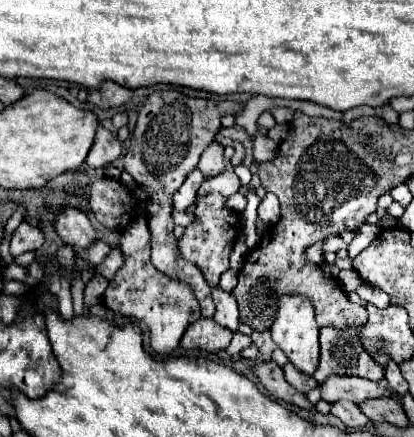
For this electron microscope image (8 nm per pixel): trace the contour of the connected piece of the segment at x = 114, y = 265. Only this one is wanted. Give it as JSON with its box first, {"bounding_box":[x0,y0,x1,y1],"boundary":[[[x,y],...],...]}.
{"bounding_box":[97,248,123,280],"boundary":[[[113,248],[111,254],[97,266],[97,272],[99,272],[101,276],[105,276],[107,280],[111,280],[121,266],[123,266],[123,254],[121,254],[119,248]]]}

